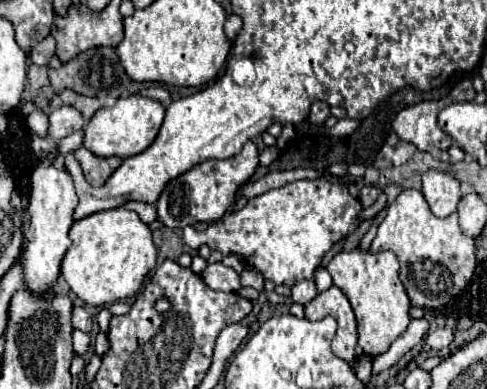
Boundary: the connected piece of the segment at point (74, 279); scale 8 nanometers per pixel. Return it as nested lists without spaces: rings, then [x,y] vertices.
[[[114,208],[90,214],[70,228],[70,248],[62,258],[60,274],[70,290],[90,306],[110,306],[118,300],[134,296],[148,272],[156,266],[156,246],[150,228],[136,212]]]

